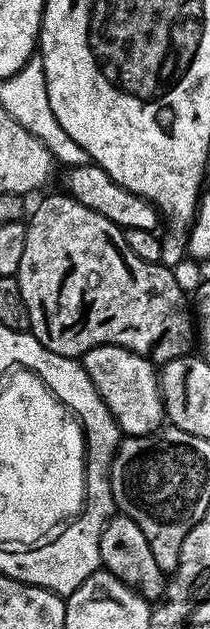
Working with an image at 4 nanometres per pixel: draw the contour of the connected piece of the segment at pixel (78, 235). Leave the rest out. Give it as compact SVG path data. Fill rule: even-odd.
M61 195L61 197L44 197L36 205L36 210L26 221L26 247L22 251L22 263L18 263L16 272L16 282L18 287L22 287L22 299L26 299L26 307L30 310L30 332L50 351L54 351L63 357L73 359L83 358L86 351L90 351L99 345L117 345L123 349L134 351L138 355L147 357L153 363L163 363L173 361L179 357L189 356L194 349L194 313L190 308L189 298L185 291L178 287L173 270L169 266L159 263L146 263L146 259L138 259L134 251L130 251L130 246L126 244L124 230L120 229L106 215L98 215L98 211L90 211L82 203L78 203L73 197Z

